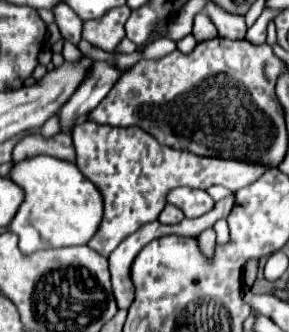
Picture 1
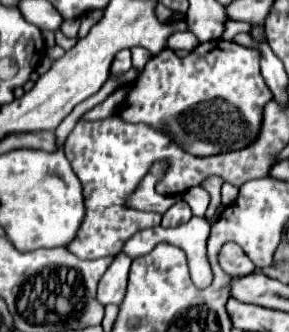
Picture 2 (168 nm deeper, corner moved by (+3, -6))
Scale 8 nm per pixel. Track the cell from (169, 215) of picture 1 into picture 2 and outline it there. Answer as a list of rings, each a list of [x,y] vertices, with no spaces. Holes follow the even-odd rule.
[[[179,200],[177,204],[173,204],[165,214],[163,214],[163,222],[161,226],[169,228],[169,226],[179,226],[179,224],[185,224],[189,218],[191,218],[191,208],[187,202]]]

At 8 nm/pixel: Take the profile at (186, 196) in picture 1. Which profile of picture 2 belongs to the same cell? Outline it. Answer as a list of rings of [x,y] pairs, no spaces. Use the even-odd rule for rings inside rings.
[[[157,161],[145,180],[141,180],[141,184],[135,188],[133,196],[129,196],[129,206],[137,208],[137,210],[153,210],[163,214],[169,206],[173,206],[177,200],[181,200],[179,196],[161,196],[155,191],[156,184],[162,179],[167,163],[165,161]]]

